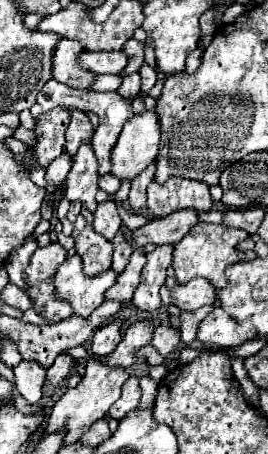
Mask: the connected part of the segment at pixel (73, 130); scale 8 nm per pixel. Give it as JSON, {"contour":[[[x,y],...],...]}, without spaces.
{"contour":[[[70,110],[70,124],[66,130],[66,152],[70,156],[76,154],[82,140],[90,140],[94,134],[94,126],[90,124],[86,112]]]}

